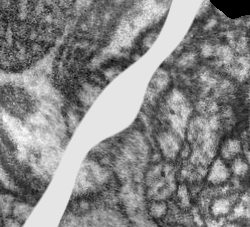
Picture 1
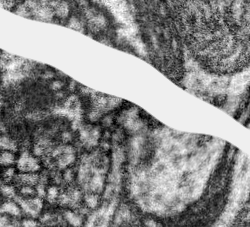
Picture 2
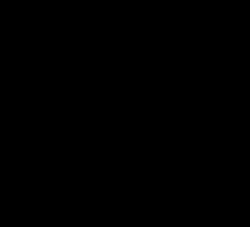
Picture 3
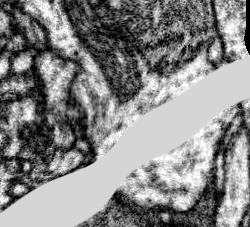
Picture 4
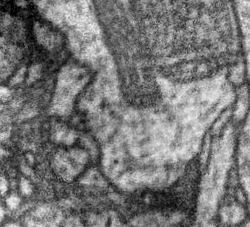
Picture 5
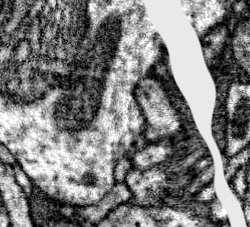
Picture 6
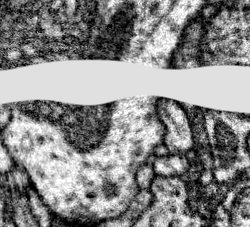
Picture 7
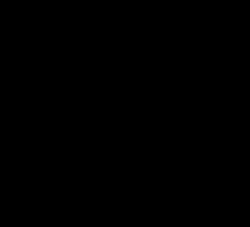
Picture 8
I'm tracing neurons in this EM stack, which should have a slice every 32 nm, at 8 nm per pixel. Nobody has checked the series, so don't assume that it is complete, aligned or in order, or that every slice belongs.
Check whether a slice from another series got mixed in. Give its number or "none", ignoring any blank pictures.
none

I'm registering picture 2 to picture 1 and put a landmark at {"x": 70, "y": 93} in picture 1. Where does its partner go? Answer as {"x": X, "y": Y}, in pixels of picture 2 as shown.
{"x": 151, "y": 123}

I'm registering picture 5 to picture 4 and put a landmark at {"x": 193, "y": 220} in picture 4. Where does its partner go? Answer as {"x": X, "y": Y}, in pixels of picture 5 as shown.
{"x": 175, "y": 193}

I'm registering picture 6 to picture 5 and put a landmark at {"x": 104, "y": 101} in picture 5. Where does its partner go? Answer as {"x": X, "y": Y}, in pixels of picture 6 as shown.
{"x": 115, "y": 119}

